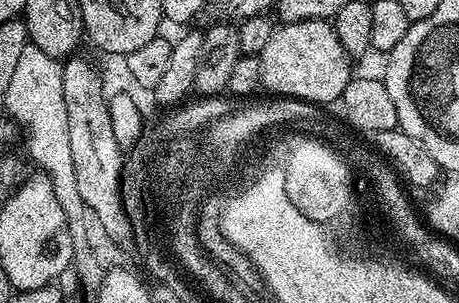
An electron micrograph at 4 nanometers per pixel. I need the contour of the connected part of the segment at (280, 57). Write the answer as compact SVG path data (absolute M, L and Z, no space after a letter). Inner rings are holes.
M301 20L291 24L279 23L274 29L271 38L265 43L261 53L257 55L260 62L260 84L267 93L275 97L294 97L298 100L307 100L312 104L327 106L341 101L342 91L348 86L352 78L350 63L352 57L340 42L333 23L330 20Z

